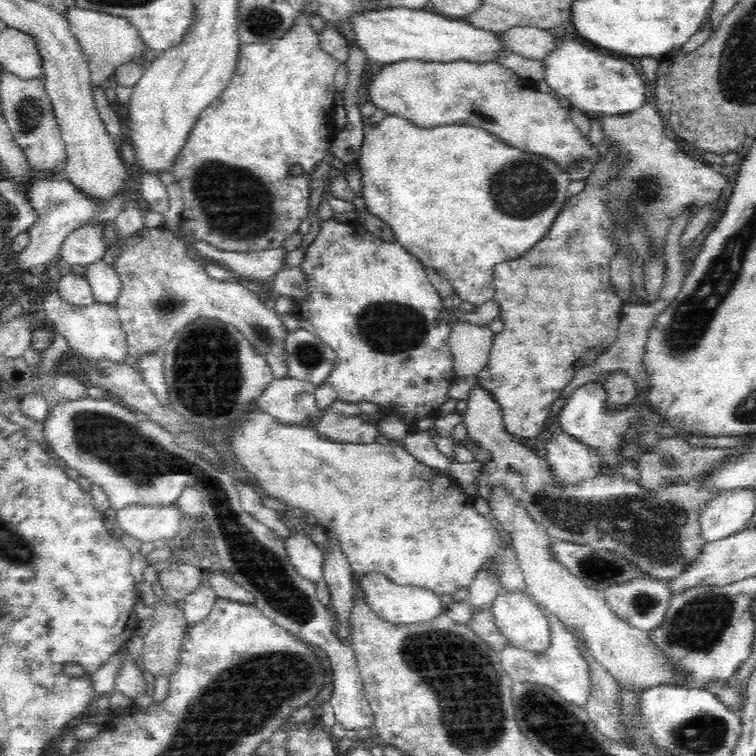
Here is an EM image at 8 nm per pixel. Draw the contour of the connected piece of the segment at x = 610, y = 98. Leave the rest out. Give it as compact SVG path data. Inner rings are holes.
M570 37L556 40L546 58L542 58L544 79L552 92L565 96L571 108L592 115L623 115L641 108L647 98L648 86L640 70L630 62L618 60L612 54L592 50L582 42Z

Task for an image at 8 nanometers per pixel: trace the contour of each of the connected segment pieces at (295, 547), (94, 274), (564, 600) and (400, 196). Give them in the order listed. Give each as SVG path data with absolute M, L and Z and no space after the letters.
M298 533L285 542L288 558L294 568L306 579L316 584L323 578L324 553L316 547L312 539Z
M104 259L86 267L85 277L91 284L97 302L116 305L123 284L115 268L110 267Z
M494 484L487 500L492 518L498 520L512 540L525 576L527 593L532 595L542 609L548 610L548 614L556 615L568 632L576 636L579 643L586 645L586 651L614 677L620 688L640 692L653 686L666 685L666 682L668 685L676 682L674 671L668 667L668 659L650 641L648 631L640 630L618 618L608 606L604 592L591 589L584 580L574 576L558 562L551 547L554 539L544 526L540 526L540 523L528 514L519 498L505 486Z
M395 114L387 115L386 118L368 126L359 156L359 165L363 182L363 199L367 204L367 212L378 216L380 220L391 226L397 242L426 267L435 268L438 274L452 283L454 292L457 292L462 300L470 302L475 307L480 307L488 300L493 300L495 288L492 284L492 266L524 256L547 235L555 223L556 217L562 212L571 196L568 185L576 177L573 171L566 172L559 164L545 156L530 154L530 152L524 152L524 150L504 144L502 140L484 128L474 128L474 126L464 124L424 128L409 118Z

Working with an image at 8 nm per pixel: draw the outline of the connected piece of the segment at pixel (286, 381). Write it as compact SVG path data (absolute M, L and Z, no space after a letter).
M288 377L276 379L272 386L257 400L256 407L262 412L274 416L284 425L304 424L310 416L318 413L315 390L316 386L310 382Z

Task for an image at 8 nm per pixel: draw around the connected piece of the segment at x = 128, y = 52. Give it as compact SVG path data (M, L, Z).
M72 6L65 15L71 31L80 43L91 70L91 85L98 86L111 79L116 68L125 62L133 61L147 47L138 29L124 17L106 14L97 10L86 10Z

